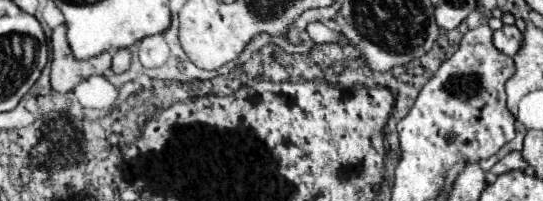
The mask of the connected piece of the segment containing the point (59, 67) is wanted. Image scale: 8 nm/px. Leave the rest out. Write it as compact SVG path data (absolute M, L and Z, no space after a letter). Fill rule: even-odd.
M61 24L51 34L51 44L53 44L51 86L61 94L71 92L83 78L89 78L91 74L105 74L111 68L109 52L101 52L99 56L87 58L87 60L75 58L65 38L65 32L67 32L67 26Z

